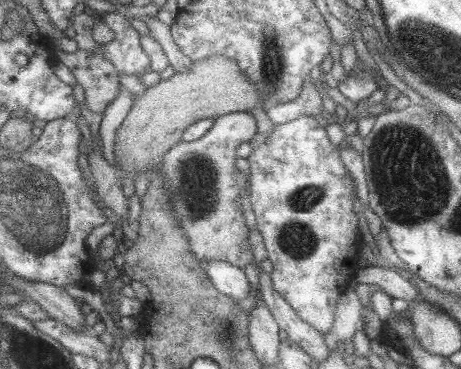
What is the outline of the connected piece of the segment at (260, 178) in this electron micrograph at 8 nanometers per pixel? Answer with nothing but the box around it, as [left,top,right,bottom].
[248,115,366,336]

